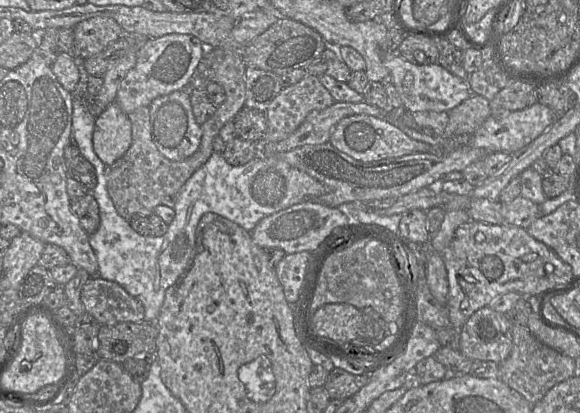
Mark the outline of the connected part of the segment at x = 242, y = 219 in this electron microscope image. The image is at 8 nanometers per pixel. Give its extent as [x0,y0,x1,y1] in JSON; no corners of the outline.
[70,61,324,323]

